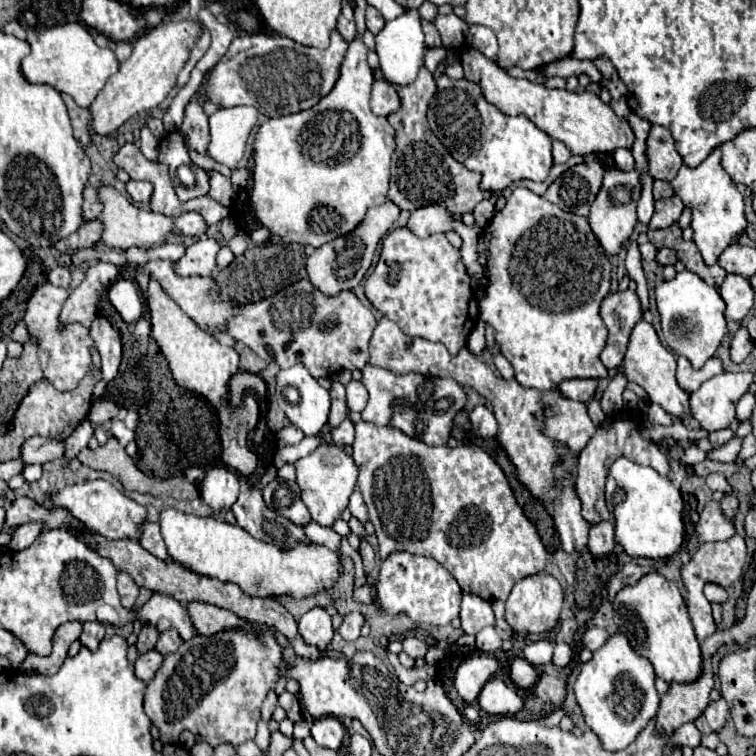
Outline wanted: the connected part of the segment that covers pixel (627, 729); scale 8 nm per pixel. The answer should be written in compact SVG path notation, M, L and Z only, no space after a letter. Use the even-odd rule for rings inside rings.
M620 634L610 636L610 640L594 652L592 660L582 664L580 676L574 682L574 694L586 726L598 736L604 750L624 750L648 720L656 716L660 698L654 688L654 678L652 664L640 658Z

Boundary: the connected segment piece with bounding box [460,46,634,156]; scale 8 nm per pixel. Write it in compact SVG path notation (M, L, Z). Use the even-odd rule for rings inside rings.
M460 46L464 78L476 82L482 88L484 98L490 104L494 104L502 114L506 116L526 114L550 138L564 142L572 154L580 156L588 156L594 152L612 152L618 146L626 148L632 146L634 134L630 124L616 116L614 110L598 98L598 94L588 90L570 92L566 88L546 88L544 84L530 82L526 78L512 78L496 62L478 54L476 48L470 50L466 48L468 46Z

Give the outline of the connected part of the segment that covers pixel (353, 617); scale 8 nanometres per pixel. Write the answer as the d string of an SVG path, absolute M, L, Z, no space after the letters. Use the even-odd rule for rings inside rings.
M354 610L354 612L350 612L350 614L344 618L344 622L340 624L338 632L342 634L344 640L356 640L356 638L360 636L360 628L362 628L364 622L366 622L364 616L362 616L358 610Z

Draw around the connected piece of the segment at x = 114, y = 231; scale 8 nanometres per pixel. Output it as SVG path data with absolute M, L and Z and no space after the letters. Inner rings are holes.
M102 186L100 188L100 202L104 204L100 220L104 222L104 234L102 234L102 242L114 250L126 250L130 246L140 246L140 248L150 248L154 244L164 244L172 234L176 234L176 226L172 216L166 214L156 214L144 208L134 206L132 202L128 202L118 190L110 188L110 186Z

